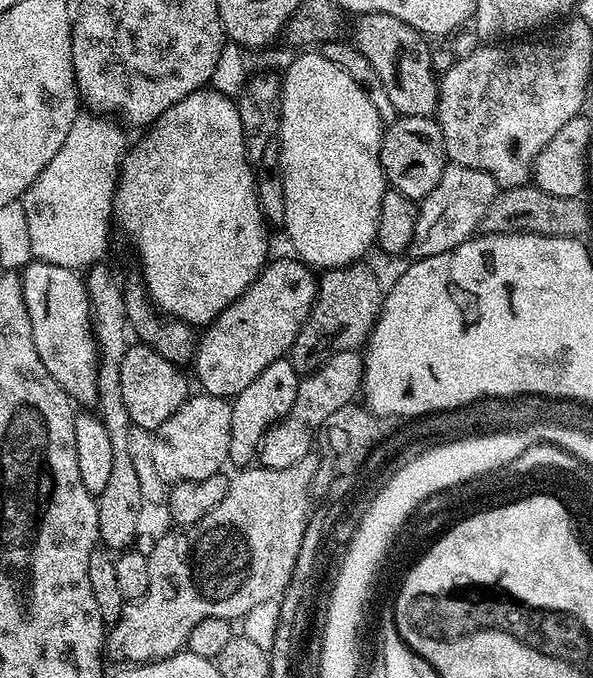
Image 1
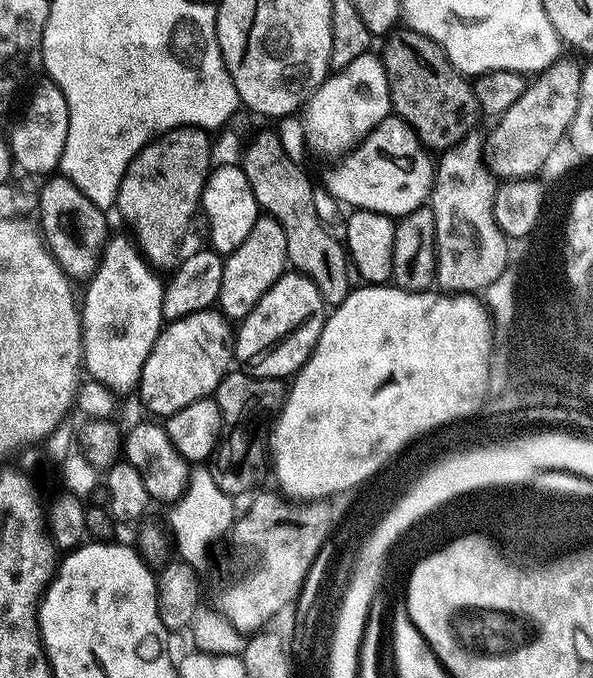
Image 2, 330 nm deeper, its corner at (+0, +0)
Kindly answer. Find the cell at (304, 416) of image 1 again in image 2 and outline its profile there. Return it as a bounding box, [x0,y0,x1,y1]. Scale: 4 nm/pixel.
[210,370,286,497]

